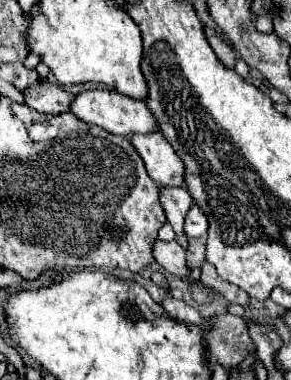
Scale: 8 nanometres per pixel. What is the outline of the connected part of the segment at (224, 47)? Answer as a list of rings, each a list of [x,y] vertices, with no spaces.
[[[211,35],[207,37],[207,41],[215,51],[215,55],[219,57],[219,61],[223,61],[223,65],[231,69],[235,65],[235,51],[231,49],[231,45],[227,45],[227,41],[223,41],[219,35]]]

